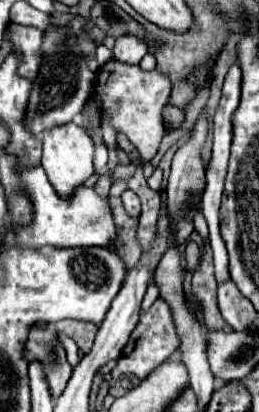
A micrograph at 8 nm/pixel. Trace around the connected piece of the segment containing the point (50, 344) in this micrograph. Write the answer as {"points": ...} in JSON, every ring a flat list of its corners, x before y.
{"points":[[40,324,30,326,24,346,24,358,26,362,36,360,44,366,44,374,54,396,60,396,64,392,64,386,72,376,72,366,66,360,66,350,58,342,56,330]]}

